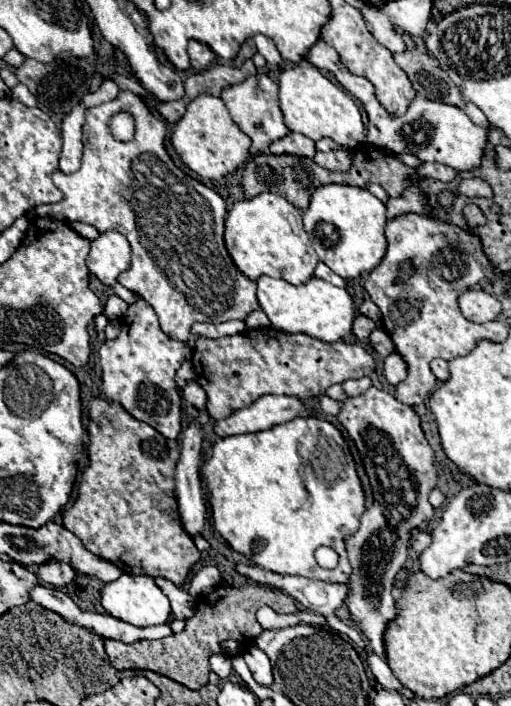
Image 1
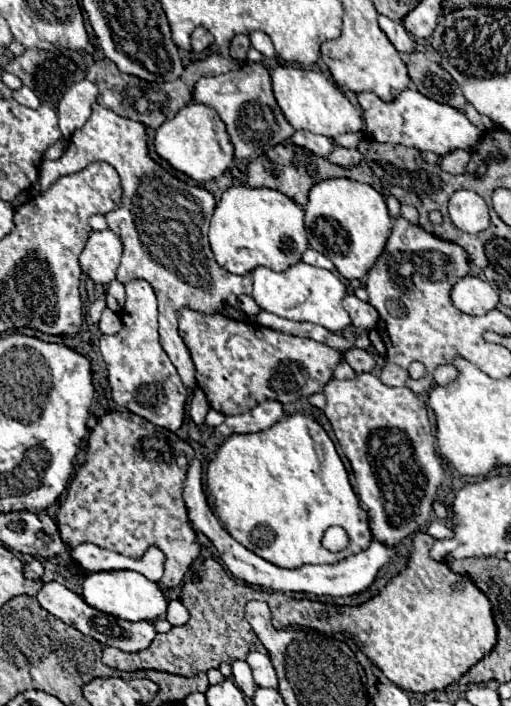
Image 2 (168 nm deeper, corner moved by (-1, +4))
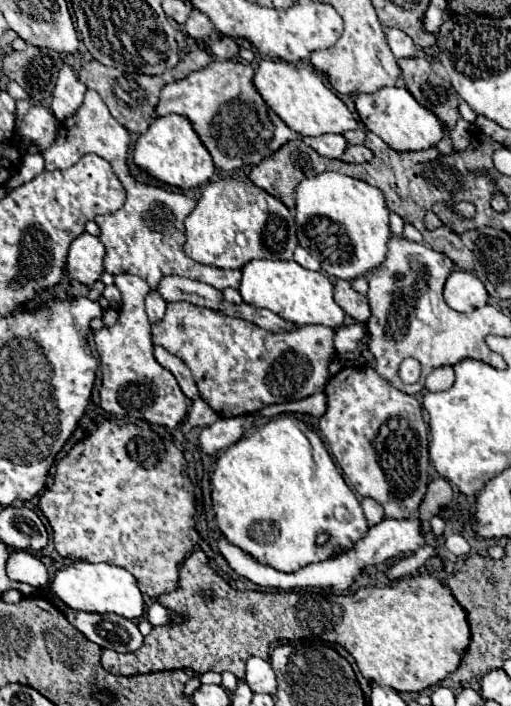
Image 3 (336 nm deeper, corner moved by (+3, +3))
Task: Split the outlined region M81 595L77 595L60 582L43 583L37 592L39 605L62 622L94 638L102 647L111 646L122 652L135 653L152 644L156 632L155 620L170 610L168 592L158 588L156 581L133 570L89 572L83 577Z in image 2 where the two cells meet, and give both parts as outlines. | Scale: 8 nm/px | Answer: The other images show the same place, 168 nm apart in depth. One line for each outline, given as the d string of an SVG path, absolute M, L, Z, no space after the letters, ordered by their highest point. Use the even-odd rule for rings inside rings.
M133 570L86 573L81 589L80 598L85 601L85 604L99 612L105 612L105 614L122 618L122 620L130 620L130 622L146 620L155 623L155 620L164 617L166 611L170 610L170 606L167 606L169 604L168 592L158 588L156 581L151 581L143 574Z
M52 581L43 583L42 588L37 592L37 600L39 605L53 616L60 618L62 622L68 624L68 626L73 626L77 628L79 632L94 638L97 642L101 643L102 647L111 646L113 648L118 648L122 652L135 653L148 648L152 644L156 632L154 628L154 623L148 622L146 620L140 622L130 622L130 620L122 620L122 618L117 618L115 616L110 616L105 614L105 612L99 612L95 608L91 608L85 604L85 601L60 582Z

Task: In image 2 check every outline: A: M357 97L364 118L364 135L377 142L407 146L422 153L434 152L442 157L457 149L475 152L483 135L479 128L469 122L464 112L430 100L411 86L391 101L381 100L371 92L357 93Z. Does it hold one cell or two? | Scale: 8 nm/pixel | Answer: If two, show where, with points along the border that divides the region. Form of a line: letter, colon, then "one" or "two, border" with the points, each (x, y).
A: one

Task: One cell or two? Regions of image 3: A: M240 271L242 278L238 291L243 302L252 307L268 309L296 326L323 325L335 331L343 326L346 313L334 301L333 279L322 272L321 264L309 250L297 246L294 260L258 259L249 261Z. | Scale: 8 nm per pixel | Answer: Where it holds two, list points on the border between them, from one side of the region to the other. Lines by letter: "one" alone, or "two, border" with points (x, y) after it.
A: two, border (294, 259), (306, 268), (321, 272)

